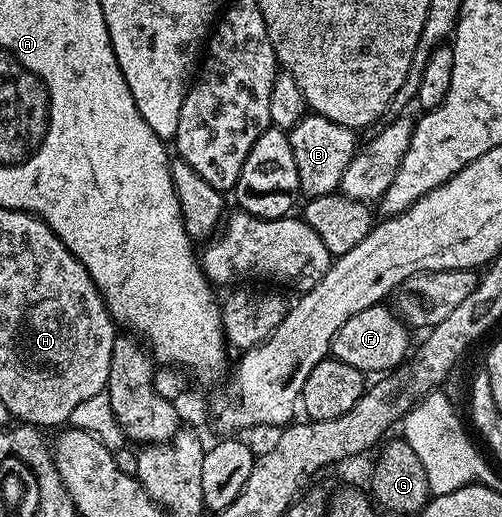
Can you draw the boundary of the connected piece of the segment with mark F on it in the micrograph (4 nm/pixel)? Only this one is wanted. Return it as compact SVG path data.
M388 304L372 305L367 307L367 311L359 311L359 315L351 315L351 319L347 319L343 327L339 327L333 340L331 355L337 361L351 363L351 367L355 367L360 373L373 372L377 373L373 375L381 375L386 371L396 370L406 360L410 352L408 332L410 330L405 322Z

